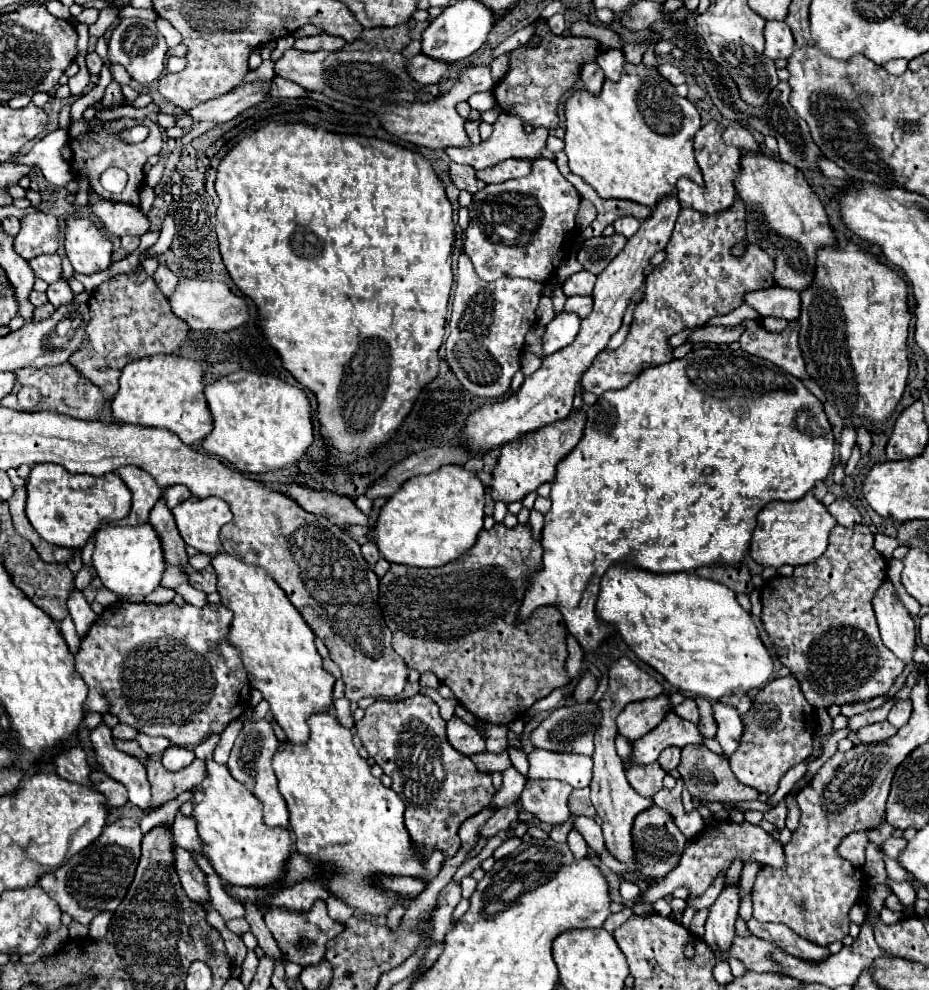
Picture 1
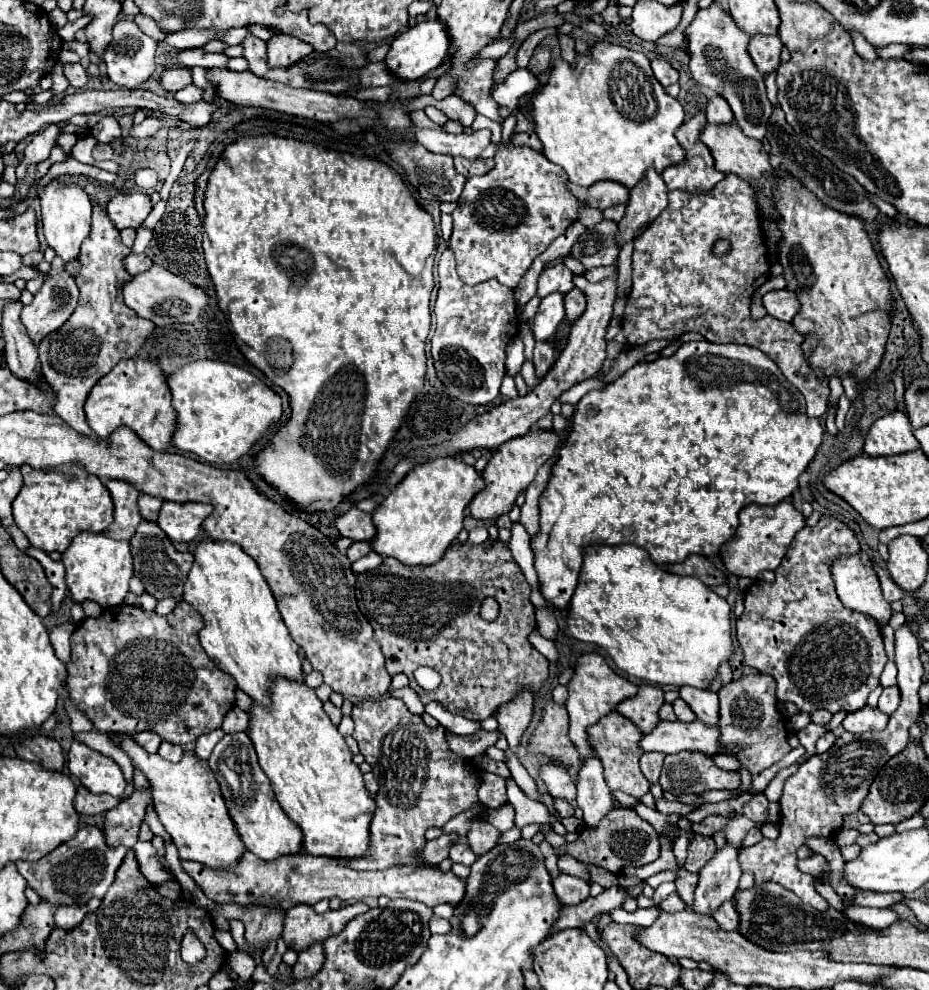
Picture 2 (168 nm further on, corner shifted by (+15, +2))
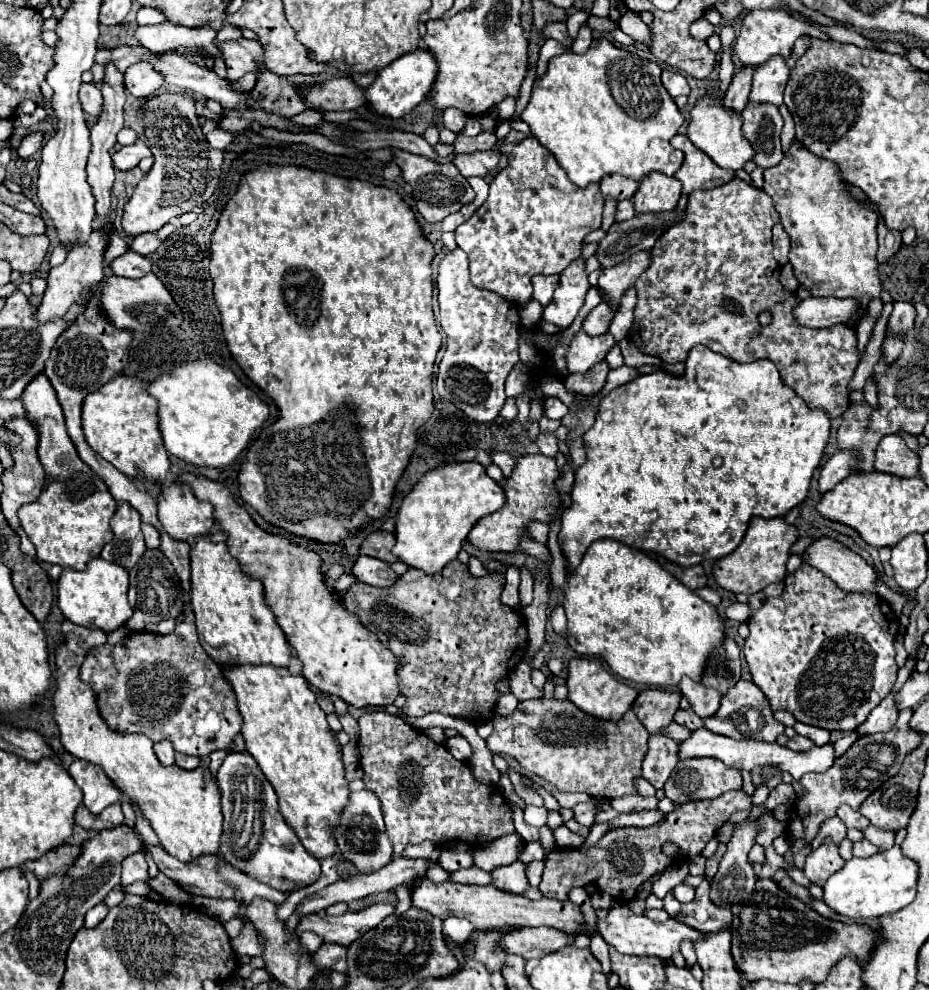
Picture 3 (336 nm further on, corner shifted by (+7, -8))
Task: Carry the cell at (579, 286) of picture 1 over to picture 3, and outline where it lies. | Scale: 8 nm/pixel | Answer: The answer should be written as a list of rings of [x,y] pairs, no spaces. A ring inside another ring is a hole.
[[[535,275],[533,277],[533,299],[537,299],[545,307],[551,301],[557,287],[559,287],[559,275]]]

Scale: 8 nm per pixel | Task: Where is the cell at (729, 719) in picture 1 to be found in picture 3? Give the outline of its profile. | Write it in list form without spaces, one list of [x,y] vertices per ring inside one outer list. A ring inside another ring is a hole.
[[[685,679],[681,681],[681,693],[689,699],[691,703],[691,709],[701,717],[701,719],[707,719],[707,717],[713,717],[719,709],[719,701],[721,701],[721,695],[717,695],[717,691],[709,691],[705,685],[701,683],[693,683],[693,679]]]

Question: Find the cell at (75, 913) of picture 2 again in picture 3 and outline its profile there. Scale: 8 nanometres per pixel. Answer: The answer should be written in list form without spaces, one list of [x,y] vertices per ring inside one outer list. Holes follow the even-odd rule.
[[[99,903],[97,907],[93,907],[93,909],[85,915],[85,923],[83,923],[83,927],[95,927],[105,915],[107,915],[107,909],[105,909],[103,903]]]

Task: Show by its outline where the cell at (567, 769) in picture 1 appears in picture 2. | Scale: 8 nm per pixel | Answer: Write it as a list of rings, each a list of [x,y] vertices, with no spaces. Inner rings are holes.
[[[547,763],[545,767],[541,767],[541,779],[545,781],[549,793],[555,797],[555,799],[565,799],[567,803],[571,803],[573,807],[577,807],[577,801],[575,801],[575,785],[571,783],[571,777],[567,771],[563,771],[561,767],[557,767],[557,763]]]

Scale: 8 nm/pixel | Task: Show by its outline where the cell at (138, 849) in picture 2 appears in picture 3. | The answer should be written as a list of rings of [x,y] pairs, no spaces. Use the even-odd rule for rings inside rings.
[[[141,853],[137,855],[129,855],[125,861],[123,861],[123,879],[121,879],[121,885],[131,885],[135,881],[149,881],[149,867],[147,867],[147,861]]]

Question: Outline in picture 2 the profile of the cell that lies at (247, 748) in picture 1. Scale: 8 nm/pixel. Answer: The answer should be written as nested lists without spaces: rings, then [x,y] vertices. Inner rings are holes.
[[[245,731],[225,735],[215,745],[209,757],[209,767],[213,769],[221,785],[221,795],[225,797],[229,817],[233,817],[233,823],[237,825],[237,831],[241,833],[241,841],[247,851],[255,853],[265,861],[277,859],[287,853],[301,853],[301,829],[285,815],[285,811],[277,803],[271,783],[259,767],[257,753]]]

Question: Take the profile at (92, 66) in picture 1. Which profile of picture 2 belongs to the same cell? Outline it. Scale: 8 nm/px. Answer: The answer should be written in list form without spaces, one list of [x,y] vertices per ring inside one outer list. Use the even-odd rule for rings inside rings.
[[[67,63],[63,67],[63,73],[65,77],[69,79],[69,83],[77,89],[85,89],[87,87],[87,71],[83,69],[81,63]]]

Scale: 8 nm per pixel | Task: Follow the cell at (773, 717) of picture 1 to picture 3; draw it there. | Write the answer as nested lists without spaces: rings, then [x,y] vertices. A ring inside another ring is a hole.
[[[739,681],[729,693],[721,699],[721,707],[713,719],[705,719],[705,727],[713,733],[723,733],[731,739],[755,739],[755,741],[777,741],[781,733],[785,733],[785,725],[781,725],[773,717],[773,709],[769,705],[767,695],[753,681]]]

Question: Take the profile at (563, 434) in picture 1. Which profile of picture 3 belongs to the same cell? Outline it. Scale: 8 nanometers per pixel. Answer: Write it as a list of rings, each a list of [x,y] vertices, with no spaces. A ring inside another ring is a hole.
[[[543,453],[519,457],[511,477],[507,477],[507,481],[503,483],[505,505],[495,513],[479,519],[469,533],[469,541],[481,551],[517,551],[519,537],[527,531],[527,523],[533,519],[547,523],[551,511],[557,507],[557,491],[553,489],[553,481],[557,479],[557,475],[559,469],[553,457],[547,457]]]

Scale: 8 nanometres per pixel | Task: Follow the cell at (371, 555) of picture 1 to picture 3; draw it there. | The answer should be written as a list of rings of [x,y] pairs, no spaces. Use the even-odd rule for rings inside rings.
[[[359,555],[351,571],[359,581],[365,581],[375,587],[389,587],[397,579],[397,575],[391,571],[391,567],[385,561],[367,555]]]

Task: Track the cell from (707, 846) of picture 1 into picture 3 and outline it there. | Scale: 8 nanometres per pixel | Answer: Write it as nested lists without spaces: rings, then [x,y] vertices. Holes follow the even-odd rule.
[[[525,927],[525,929],[515,929],[513,933],[509,933],[501,945],[509,951],[509,953],[517,953],[523,959],[541,959],[547,953],[559,951],[563,947],[573,945],[575,937],[579,933],[565,933],[553,927]]]

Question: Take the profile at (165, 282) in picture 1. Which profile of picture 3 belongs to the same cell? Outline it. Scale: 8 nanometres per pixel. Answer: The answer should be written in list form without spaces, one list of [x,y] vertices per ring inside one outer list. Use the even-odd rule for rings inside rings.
[[[127,251],[119,259],[113,261],[113,273],[119,277],[129,277],[129,279],[141,279],[151,271],[151,261],[139,253]]]

